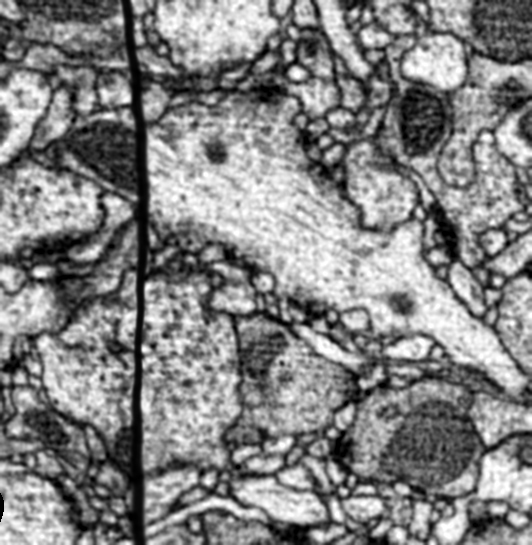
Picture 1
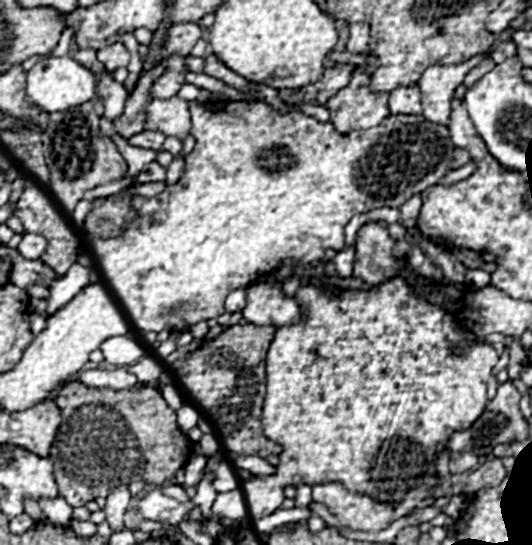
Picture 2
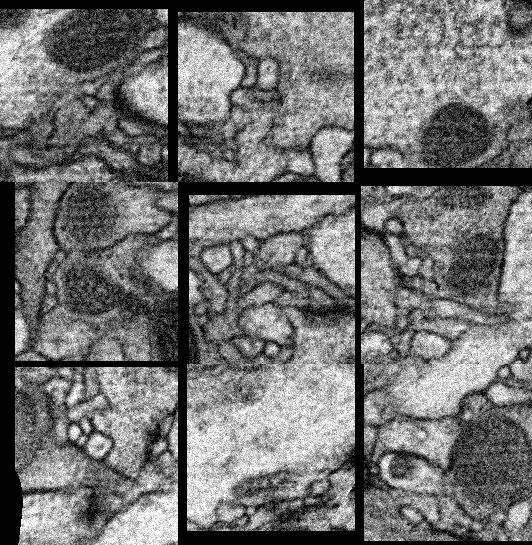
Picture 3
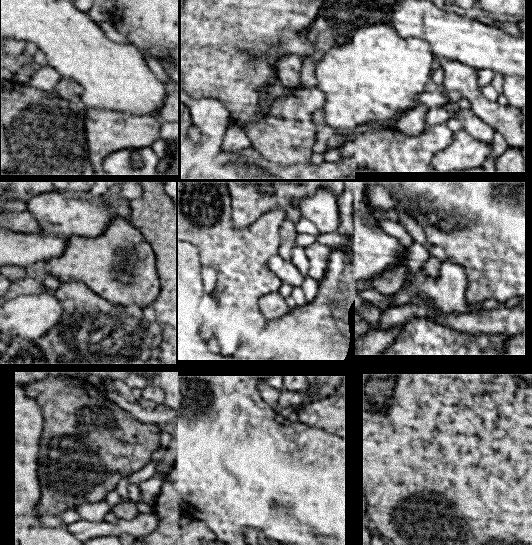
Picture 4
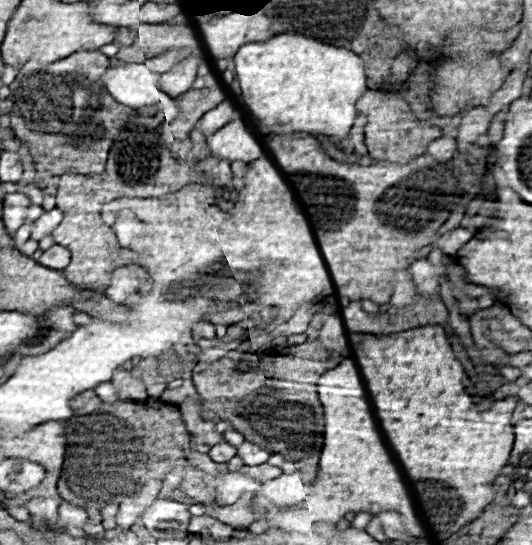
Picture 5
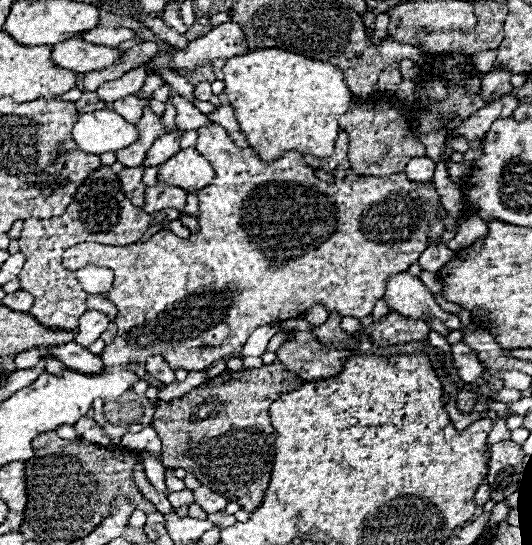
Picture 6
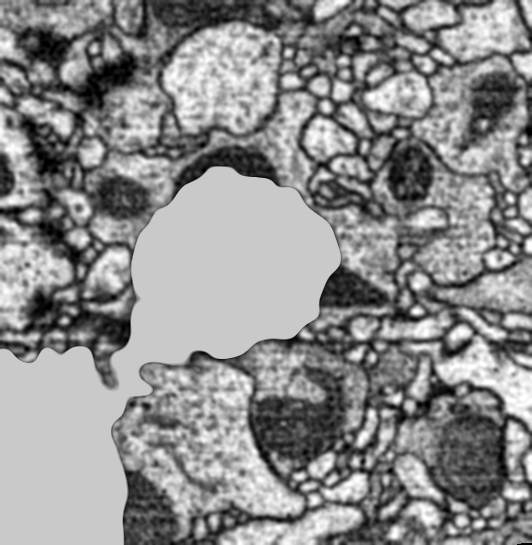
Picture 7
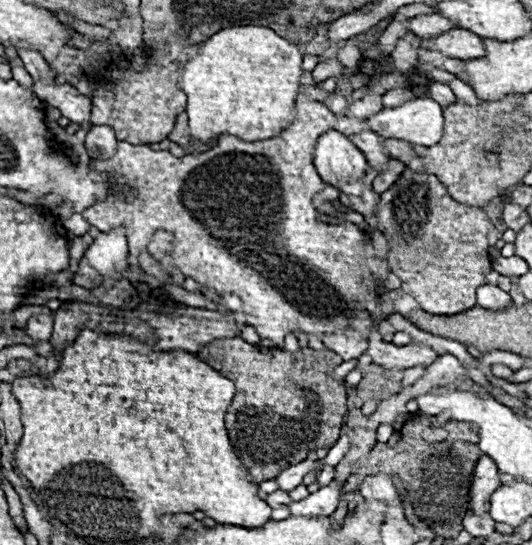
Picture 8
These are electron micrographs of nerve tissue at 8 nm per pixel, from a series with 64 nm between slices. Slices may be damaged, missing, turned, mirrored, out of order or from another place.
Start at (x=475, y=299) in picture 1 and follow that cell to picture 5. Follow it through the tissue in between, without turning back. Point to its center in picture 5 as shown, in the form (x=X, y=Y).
(x=124, y=281)

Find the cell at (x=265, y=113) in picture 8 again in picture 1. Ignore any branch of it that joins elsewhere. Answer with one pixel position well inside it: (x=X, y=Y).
(x=215, y=23)

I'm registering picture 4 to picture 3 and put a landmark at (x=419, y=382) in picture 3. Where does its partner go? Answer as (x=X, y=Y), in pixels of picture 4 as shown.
(x=125, y=75)

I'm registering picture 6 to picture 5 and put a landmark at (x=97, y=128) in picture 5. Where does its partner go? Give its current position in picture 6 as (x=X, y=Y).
(x=61, y=173)

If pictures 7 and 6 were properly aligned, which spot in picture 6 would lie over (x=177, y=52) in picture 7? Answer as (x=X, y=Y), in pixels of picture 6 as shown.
(x=328, y=77)

